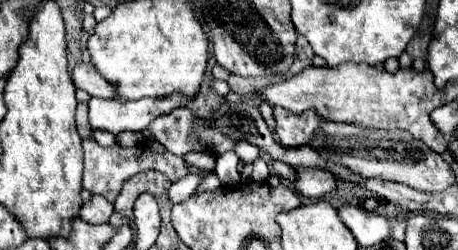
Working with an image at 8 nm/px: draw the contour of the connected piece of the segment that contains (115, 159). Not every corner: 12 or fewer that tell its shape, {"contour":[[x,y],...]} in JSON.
{"contour":[[84,139],[82,187],[114,201],[144,171],[182,179],[186,163],[144,145]]}

